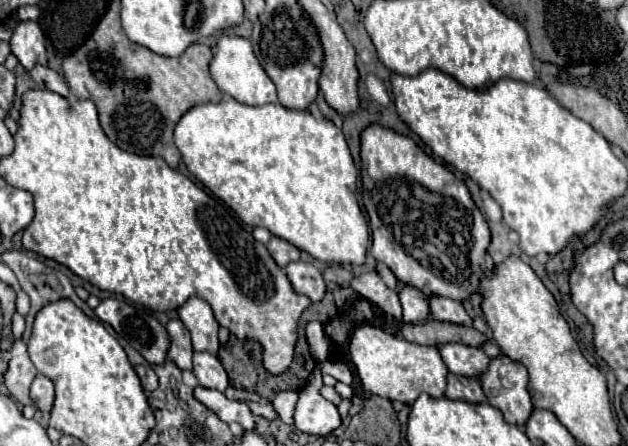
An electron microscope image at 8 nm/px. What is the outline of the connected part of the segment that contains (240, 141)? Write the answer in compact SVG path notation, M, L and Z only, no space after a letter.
M234 98L192 106L174 128L174 144L188 172L222 198L248 226L268 228L322 262L364 264L368 226L356 200L356 166L342 130L332 120L316 120L308 110L288 110L282 104L248 106Z

